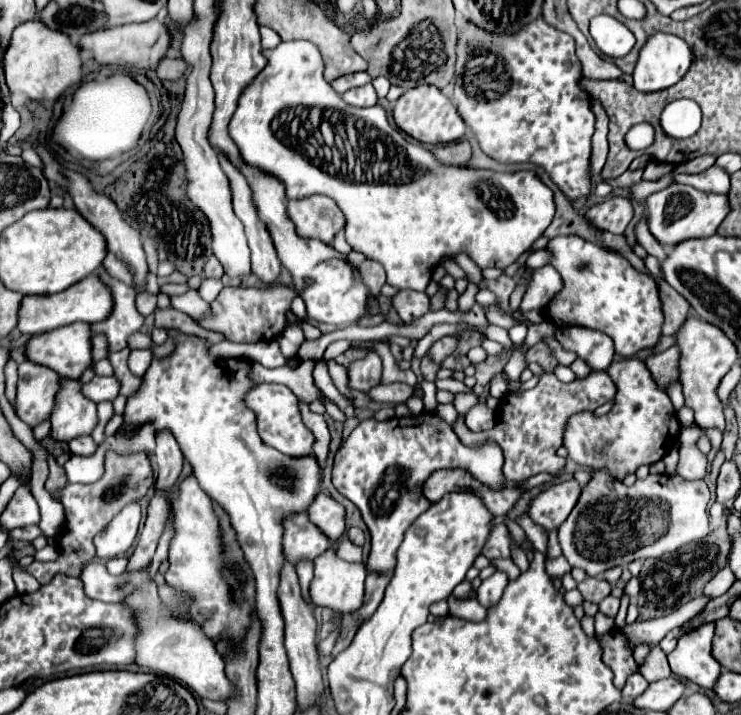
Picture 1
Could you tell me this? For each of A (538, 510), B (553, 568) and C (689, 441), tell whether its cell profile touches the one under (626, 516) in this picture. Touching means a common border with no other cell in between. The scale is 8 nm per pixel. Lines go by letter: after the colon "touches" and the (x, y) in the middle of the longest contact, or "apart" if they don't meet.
A: touches (571, 509)
B: touches (567, 561)
C: touches (689, 479)

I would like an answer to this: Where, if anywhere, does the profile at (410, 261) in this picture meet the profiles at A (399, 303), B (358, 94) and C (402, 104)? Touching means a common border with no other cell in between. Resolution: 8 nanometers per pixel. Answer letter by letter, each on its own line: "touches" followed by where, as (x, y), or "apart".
A: touches (412, 289)
B: touches (356, 106)
C: touches (410, 137)

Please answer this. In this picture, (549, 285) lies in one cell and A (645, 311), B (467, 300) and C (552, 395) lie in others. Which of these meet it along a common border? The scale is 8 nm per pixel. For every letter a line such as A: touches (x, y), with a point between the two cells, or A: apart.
A: touches (561, 284)
B: apart
C: apart

